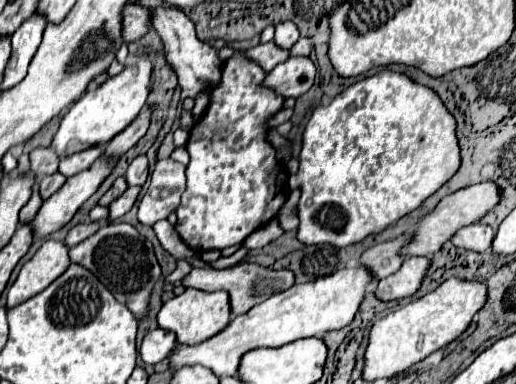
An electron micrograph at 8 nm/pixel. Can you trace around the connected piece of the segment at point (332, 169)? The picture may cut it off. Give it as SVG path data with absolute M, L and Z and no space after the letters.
M391 70L363 78L339 92L327 106L319 104L311 112L301 134L299 170L289 178L289 186L301 190L297 204L297 240L303 244L331 244L337 248L361 242L365 236L381 232L421 206L421 202L439 190L457 168L459 144L455 136L455 118L433 90Z

